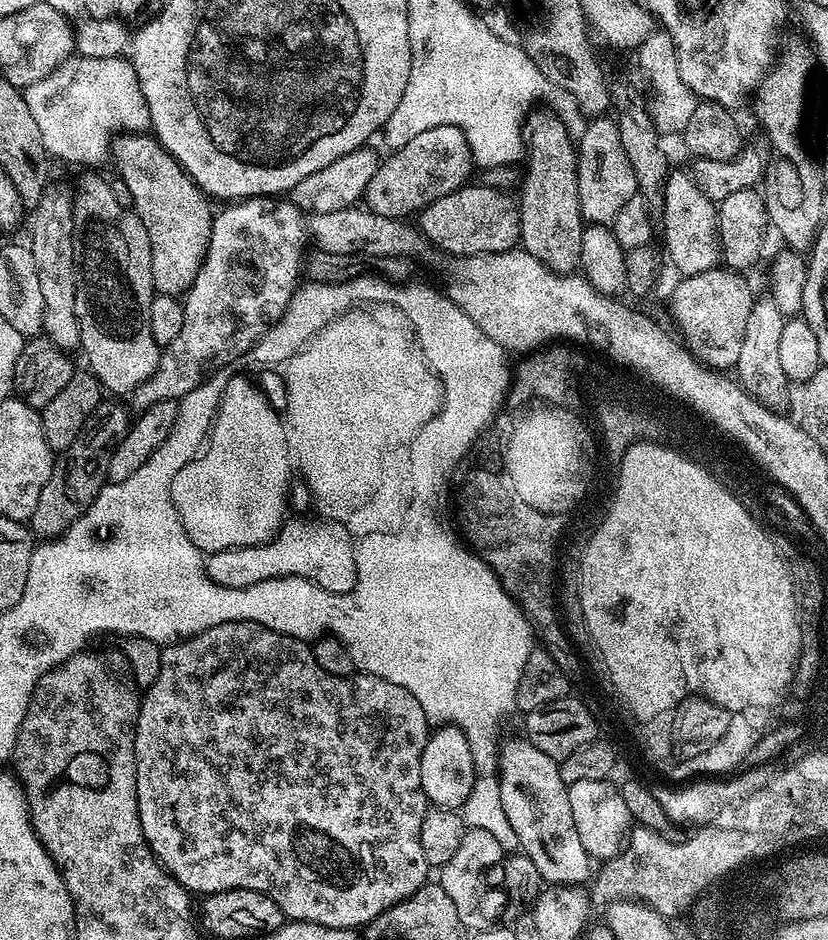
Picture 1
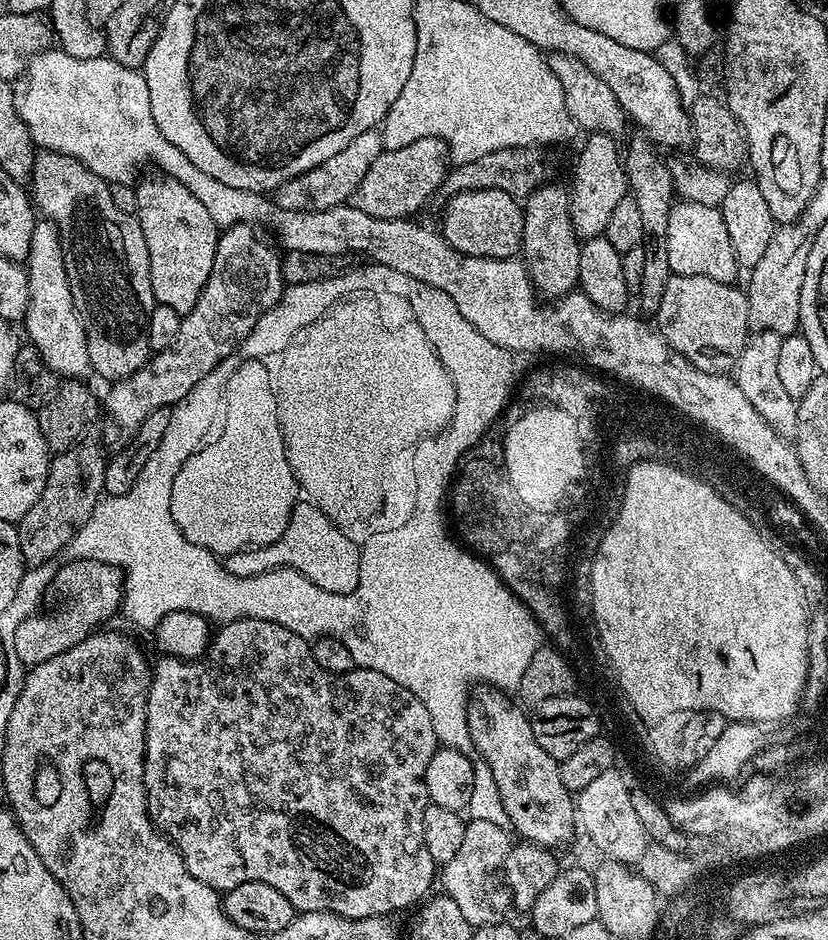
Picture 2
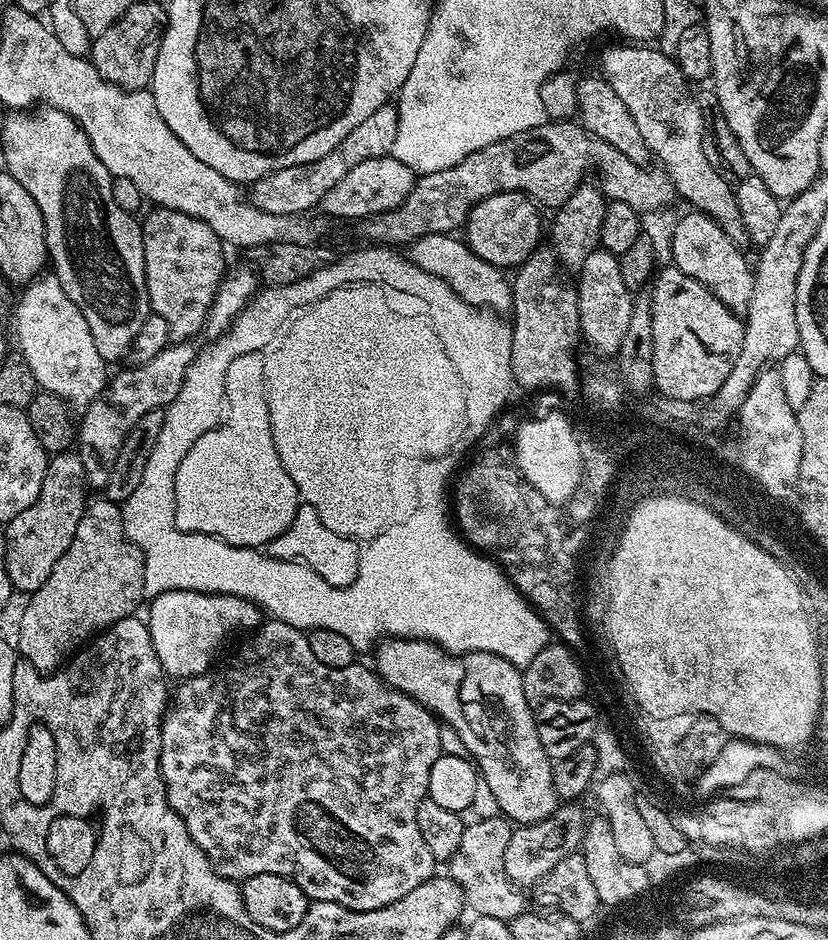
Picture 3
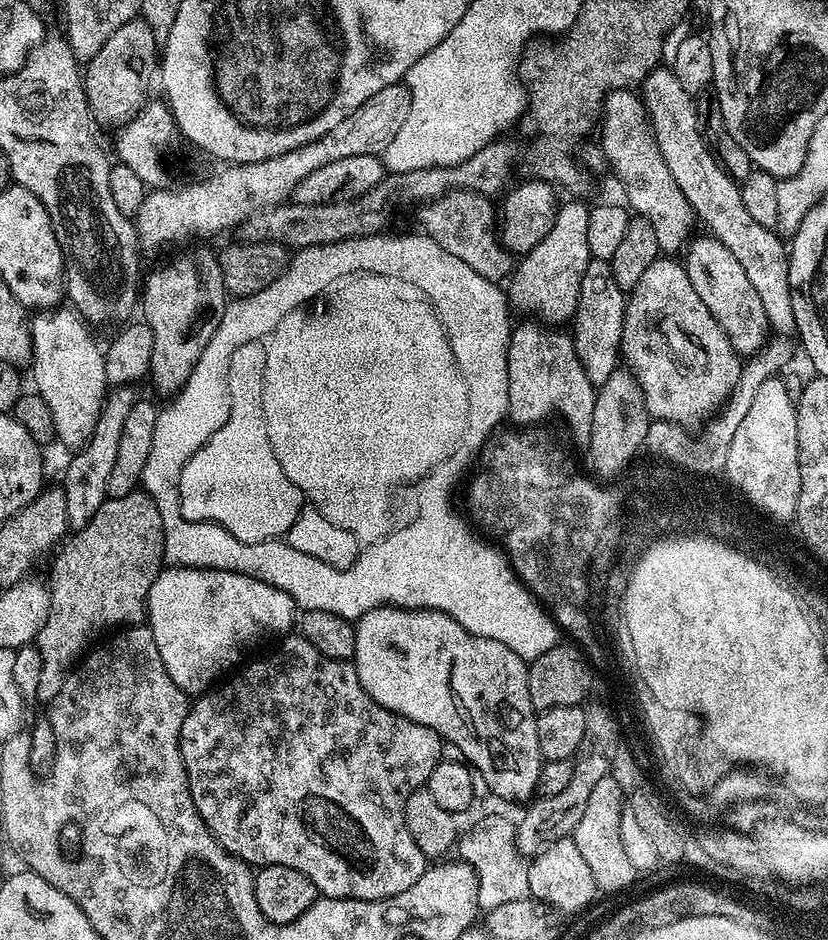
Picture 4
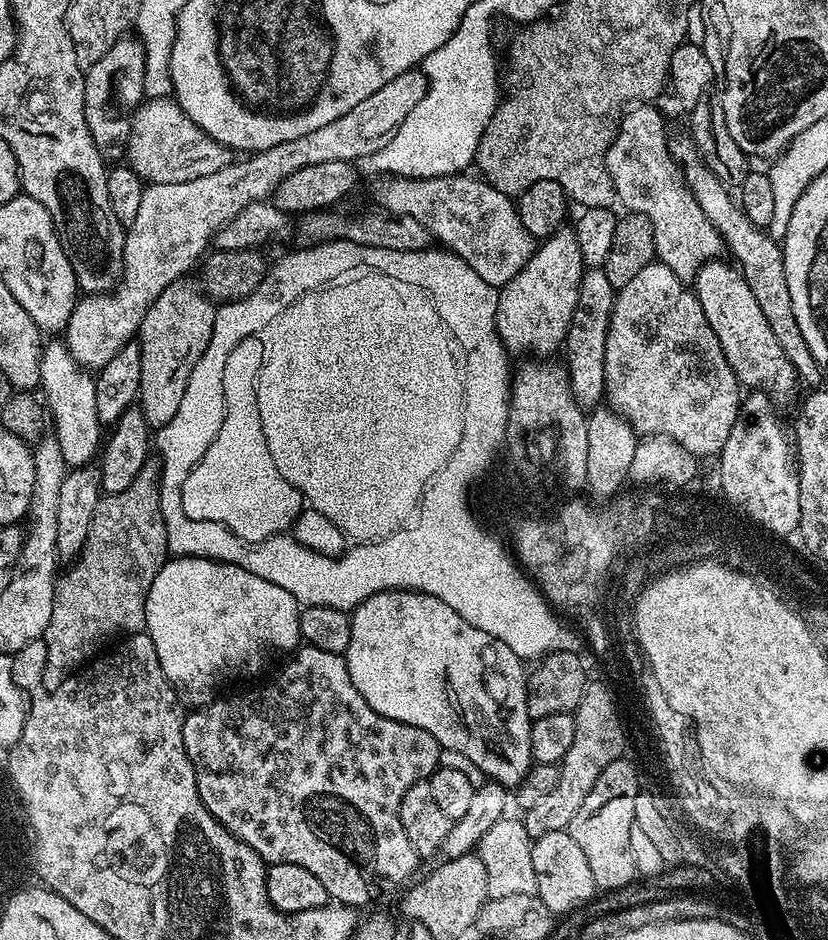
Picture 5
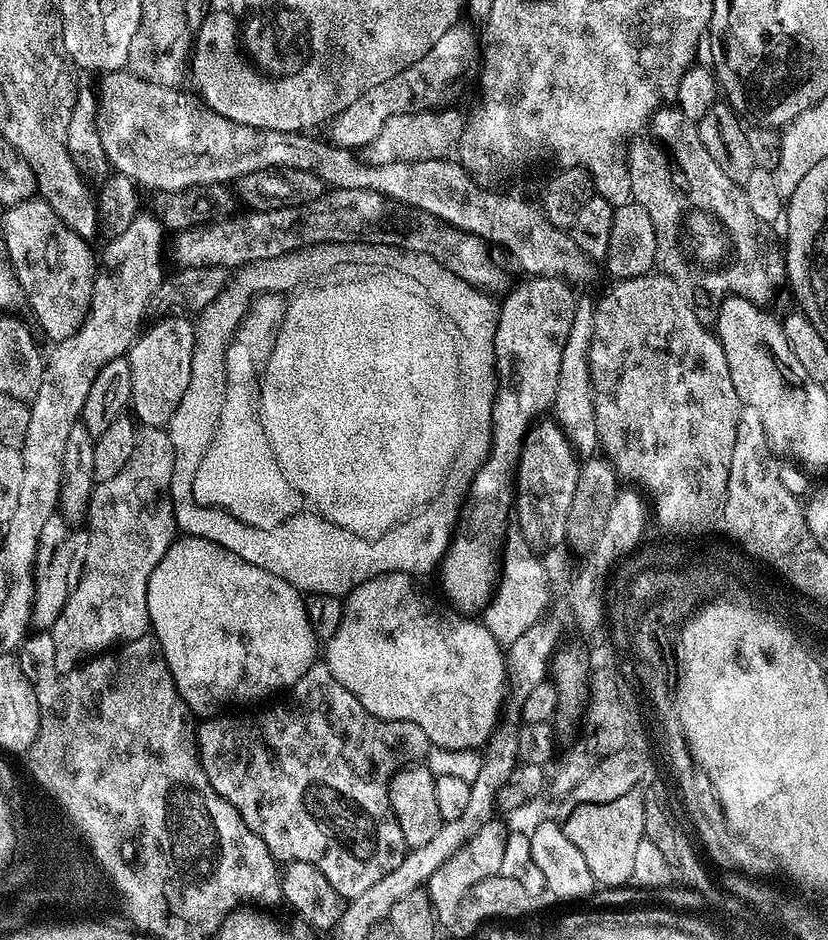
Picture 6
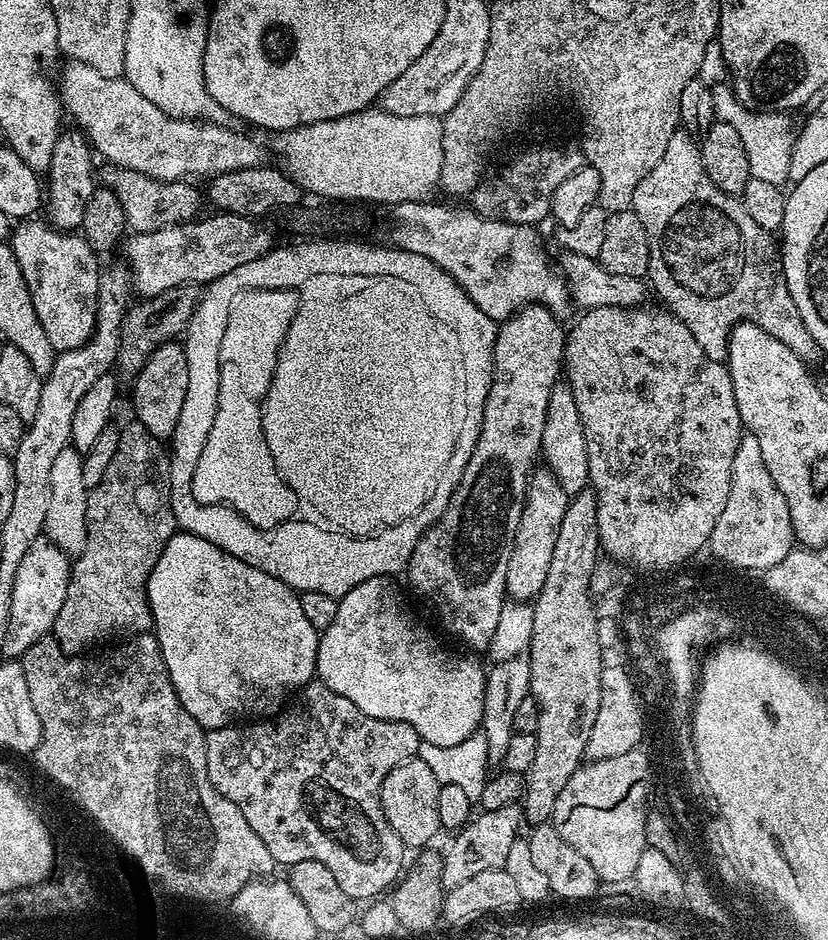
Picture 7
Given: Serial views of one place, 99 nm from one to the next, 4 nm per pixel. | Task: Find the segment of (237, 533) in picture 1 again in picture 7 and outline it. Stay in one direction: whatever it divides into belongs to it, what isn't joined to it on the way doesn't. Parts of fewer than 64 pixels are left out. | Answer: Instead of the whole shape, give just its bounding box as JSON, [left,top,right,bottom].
[192,288,298,528]

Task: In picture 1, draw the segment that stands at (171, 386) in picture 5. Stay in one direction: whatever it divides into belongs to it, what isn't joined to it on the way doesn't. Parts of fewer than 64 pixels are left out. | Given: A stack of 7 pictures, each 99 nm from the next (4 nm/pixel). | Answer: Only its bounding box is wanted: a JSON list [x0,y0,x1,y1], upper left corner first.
[110,132,214,297]

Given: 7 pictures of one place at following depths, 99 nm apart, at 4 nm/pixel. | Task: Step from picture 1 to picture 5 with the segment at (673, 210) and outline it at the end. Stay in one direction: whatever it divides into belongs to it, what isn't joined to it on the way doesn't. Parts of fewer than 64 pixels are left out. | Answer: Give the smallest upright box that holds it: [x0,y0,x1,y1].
[694,259,796,405]

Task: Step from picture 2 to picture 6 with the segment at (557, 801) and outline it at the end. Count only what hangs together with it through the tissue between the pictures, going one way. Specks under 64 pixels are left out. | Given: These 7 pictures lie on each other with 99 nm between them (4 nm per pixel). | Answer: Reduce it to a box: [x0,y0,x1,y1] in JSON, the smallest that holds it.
[326,572,509,750]

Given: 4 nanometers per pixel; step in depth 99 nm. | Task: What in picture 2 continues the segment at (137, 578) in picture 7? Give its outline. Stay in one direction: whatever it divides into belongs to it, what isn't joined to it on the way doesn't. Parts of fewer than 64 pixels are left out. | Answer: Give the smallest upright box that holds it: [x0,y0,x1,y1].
[10,559,124,665]

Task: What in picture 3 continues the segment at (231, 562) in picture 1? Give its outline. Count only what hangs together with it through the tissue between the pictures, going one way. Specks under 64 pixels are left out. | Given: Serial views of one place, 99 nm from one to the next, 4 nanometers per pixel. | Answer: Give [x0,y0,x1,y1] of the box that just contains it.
[266,503,362,588]

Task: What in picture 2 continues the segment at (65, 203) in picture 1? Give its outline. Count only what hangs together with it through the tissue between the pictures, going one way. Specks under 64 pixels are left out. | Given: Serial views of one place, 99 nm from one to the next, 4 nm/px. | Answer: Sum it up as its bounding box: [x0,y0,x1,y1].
[22,218,92,378]

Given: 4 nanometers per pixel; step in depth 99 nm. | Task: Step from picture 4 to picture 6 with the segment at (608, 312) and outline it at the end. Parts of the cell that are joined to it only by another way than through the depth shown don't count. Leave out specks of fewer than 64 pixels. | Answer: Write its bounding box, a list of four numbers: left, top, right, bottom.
[551,295,596,458]

